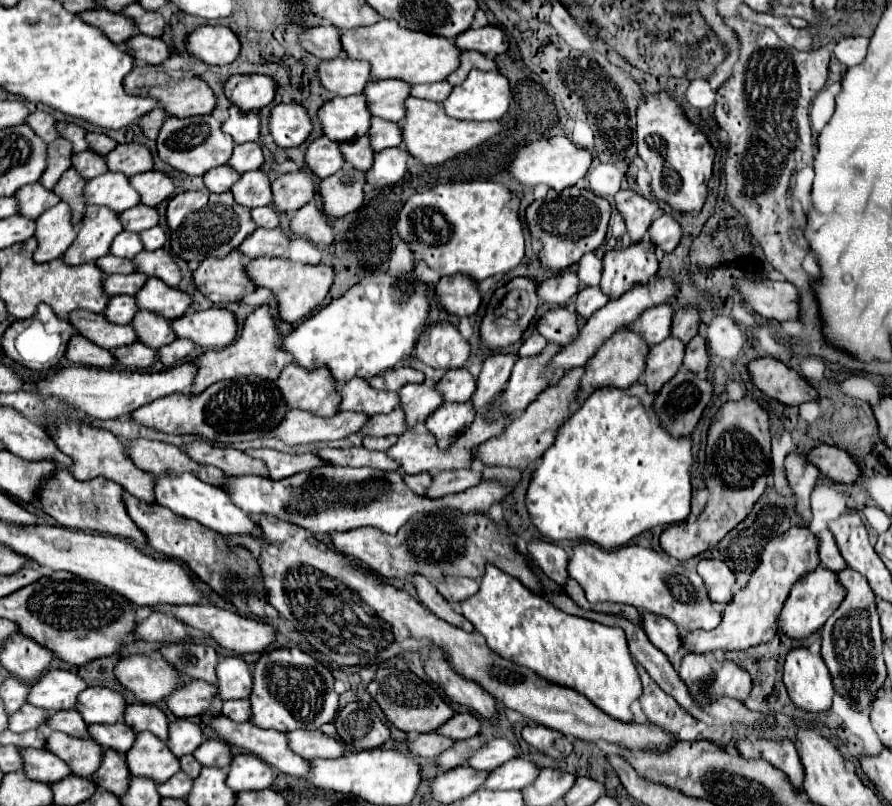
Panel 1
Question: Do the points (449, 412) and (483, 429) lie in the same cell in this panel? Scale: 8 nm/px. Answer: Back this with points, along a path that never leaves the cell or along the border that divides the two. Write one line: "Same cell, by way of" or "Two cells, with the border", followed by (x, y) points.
Two cells, with the border (450, 444), (456, 438), (456, 435), (460, 435), (462, 431), (465, 431), (472, 424), (472, 421), (476, 418), (476, 415), (478, 413)

